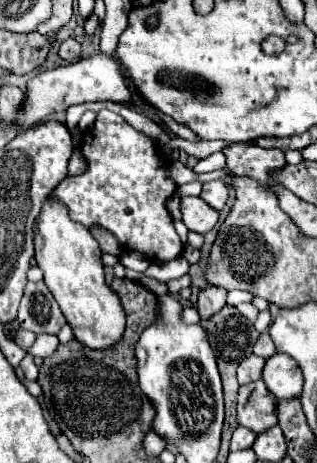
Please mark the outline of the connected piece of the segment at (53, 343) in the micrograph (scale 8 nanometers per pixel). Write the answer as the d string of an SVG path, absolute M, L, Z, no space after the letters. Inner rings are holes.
M40 333L38 337L36 337L36 341L32 343L32 347L28 349L28 353L32 355L32 357L48 357L48 355L52 355L54 351L56 351L56 347L58 347L58 337L56 335L50 335L50 333Z

